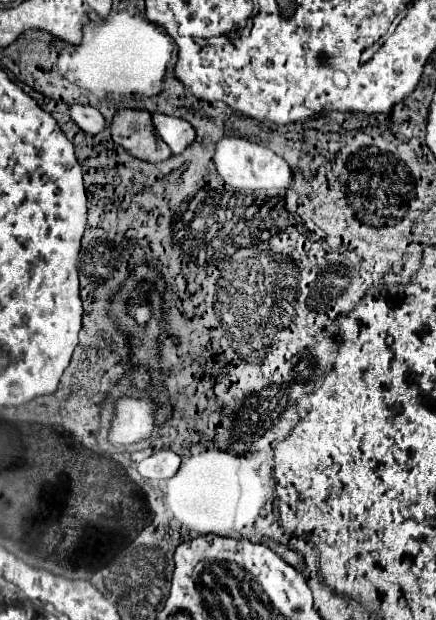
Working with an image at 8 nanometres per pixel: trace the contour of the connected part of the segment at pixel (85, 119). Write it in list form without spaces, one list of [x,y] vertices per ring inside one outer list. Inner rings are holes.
[[[73,105],[71,107],[71,119],[85,131],[85,133],[101,133],[107,127],[105,117],[95,107],[85,105]]]

